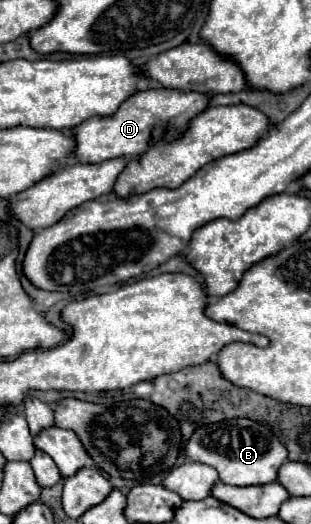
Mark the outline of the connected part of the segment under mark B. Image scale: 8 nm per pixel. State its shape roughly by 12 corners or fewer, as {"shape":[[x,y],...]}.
{"shape":[[245,418],[197,426],[185,444],[223,484],[275,482],[287,450]]}

